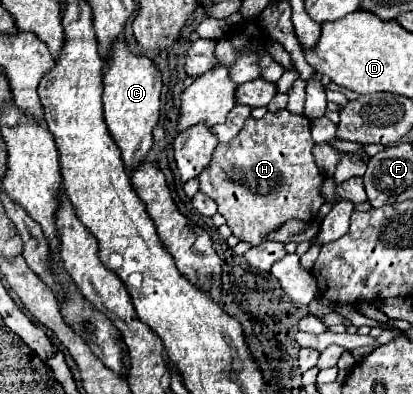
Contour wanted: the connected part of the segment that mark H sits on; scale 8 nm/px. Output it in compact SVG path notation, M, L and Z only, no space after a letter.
M289 110L281 112L267 112L261 120L247 118L241 132L227 144L219 144L213 152L213 158L209 166L199 174L201 192L213 198L219 206L219 214L225 216L227 226L233 230L233 234L239 240L249 242L251 246L257 246L265 240L269 232L279 228L291 218L299 220L313 220L323 204L323 196L319 194L319 188L325 180L325 176L317 170L313 162L313 150L315 142L311 138L309 130L309 118L291 114Z

